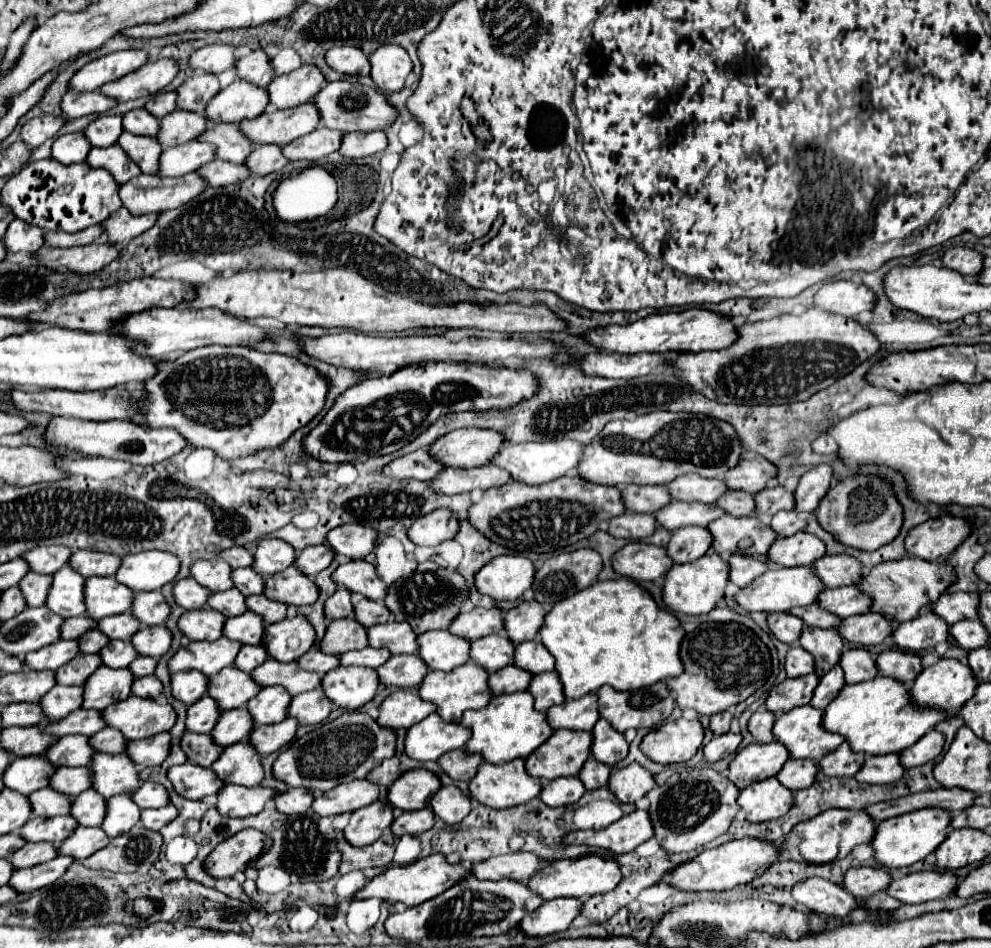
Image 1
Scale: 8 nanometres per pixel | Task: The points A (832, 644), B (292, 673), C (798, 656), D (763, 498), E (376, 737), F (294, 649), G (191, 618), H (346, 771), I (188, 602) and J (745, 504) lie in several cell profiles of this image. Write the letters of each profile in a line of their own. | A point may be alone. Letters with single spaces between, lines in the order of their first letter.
A
B
C
D
E H
F
G
I
J

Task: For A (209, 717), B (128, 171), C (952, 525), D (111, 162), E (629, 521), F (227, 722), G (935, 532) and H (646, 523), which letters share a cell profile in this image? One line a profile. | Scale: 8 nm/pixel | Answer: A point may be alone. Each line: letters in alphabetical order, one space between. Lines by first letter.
A
B D
C G
E H
F

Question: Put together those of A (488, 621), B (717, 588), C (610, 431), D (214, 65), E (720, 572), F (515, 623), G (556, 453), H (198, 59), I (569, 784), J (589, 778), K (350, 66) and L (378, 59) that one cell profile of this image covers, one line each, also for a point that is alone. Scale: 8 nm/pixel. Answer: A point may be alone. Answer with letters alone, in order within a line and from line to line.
A
B E
C
D H
F
G
I
J
K
L

